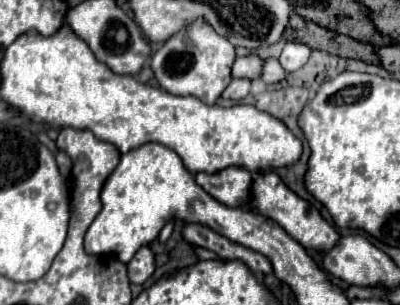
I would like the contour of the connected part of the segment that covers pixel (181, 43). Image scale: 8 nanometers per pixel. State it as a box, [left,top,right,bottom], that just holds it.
[151,19,235,105]

